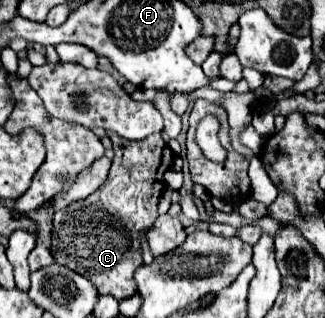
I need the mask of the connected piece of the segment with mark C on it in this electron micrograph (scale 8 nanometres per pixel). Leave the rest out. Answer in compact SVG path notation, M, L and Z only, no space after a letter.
M106 131L106 135L112 141L114 147L114 161L112 161L112 169L108 173L106 183L102 185L102 189L98 189L96 193L92 193L86 199L74 201L68 207L60 209L54 213L54 229L52 229L52 257L56 263L88 277L90 281L94 281L94 285L98 287L100 295L112 295L118 301L132 297L138 287L134 281L134 271L144 265L142 261L142 241L140 241L140 233L148 231L154 223L154 219L158 217L158 199L162 197L166 183L164 183L164 173L172 167L174 163L174 153L172 149L162 141L160 133L158 135L150 135L148 139L142 141L128 141L118 137L114 131Z

